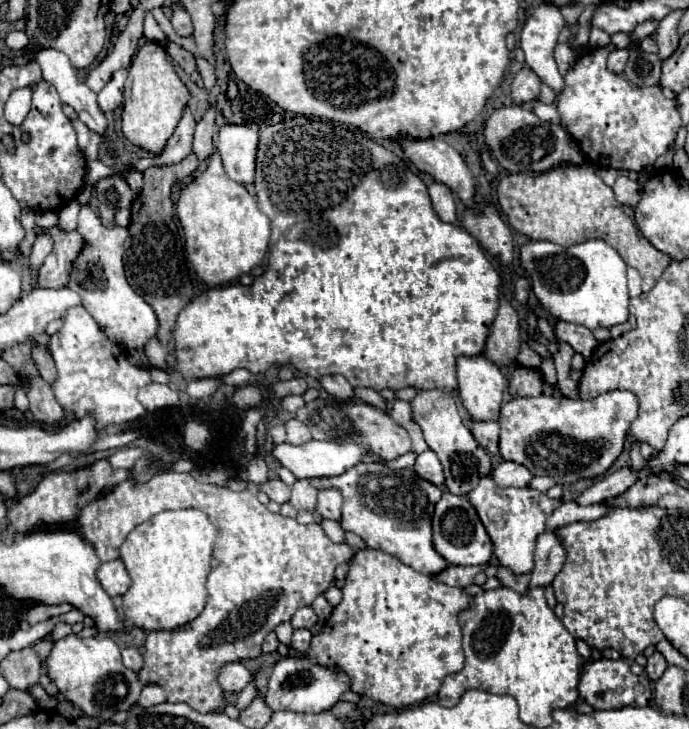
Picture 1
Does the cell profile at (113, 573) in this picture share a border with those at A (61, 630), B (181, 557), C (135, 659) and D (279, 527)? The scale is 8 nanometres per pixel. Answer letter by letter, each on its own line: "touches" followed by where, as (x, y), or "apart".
A: apart
B: touches (128, 575)
C: apart
D: touches (110, 560)

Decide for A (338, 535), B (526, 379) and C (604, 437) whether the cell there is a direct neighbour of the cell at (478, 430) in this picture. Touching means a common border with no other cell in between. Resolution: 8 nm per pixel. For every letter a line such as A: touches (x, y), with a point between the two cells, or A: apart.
A: apart
B: apart
C: touches (499, 439)

